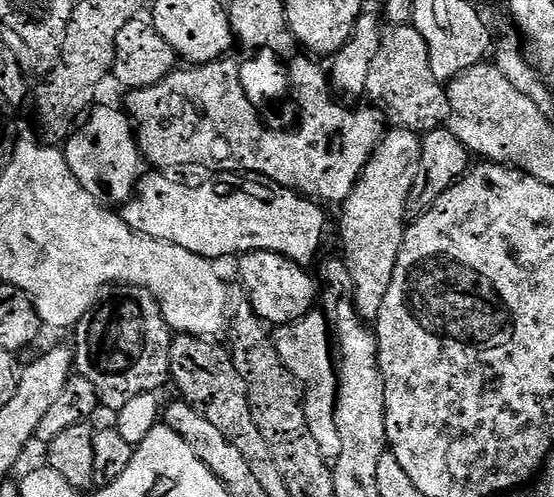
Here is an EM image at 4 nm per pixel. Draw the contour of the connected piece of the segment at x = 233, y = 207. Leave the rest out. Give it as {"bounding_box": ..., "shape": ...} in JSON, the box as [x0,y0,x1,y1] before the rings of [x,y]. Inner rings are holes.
{"bounding_box":[119,170,326,266],"shape":[[[153,170],[150,173],[150,176],[145,174],[138,179],[133,197],[119,212],[125,219],[125,224],[139,234],[183,246],[183,250],[191,250],[191,254],[204,256],[210,262],[218,262],[224,256],[237,258],[247,252],[278,252],[291,258],[296,264],[309,266],[313,259],[316,261],[322,255],[320,252],[321,243],[325,240],[326,209],[316,199],[306,198],[294,189],[283,188],[280,184],[274,188],[265,188],[265,184],[241,184],[241,174],[226,175],[225,184],[217,184],[214,188],[209,184],[193,188],[171,180],[167,177],[170,175],[164,171]]]}

